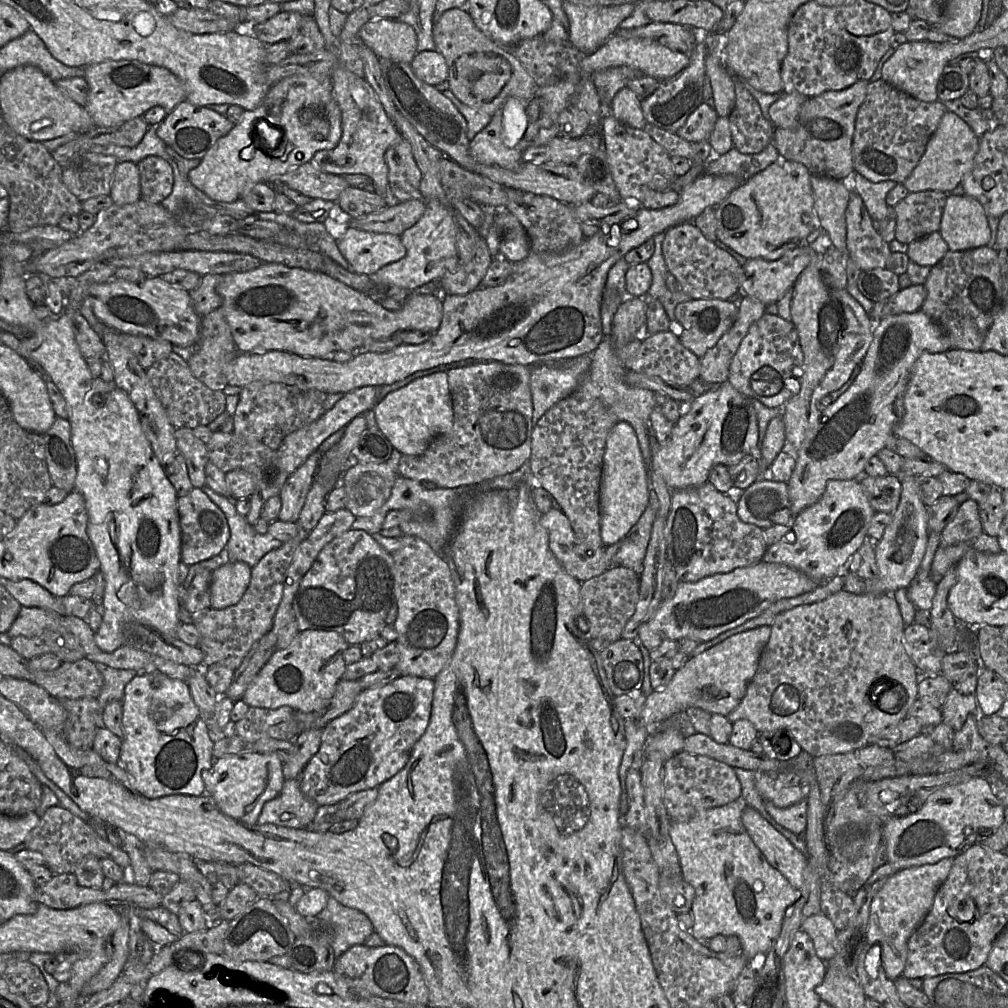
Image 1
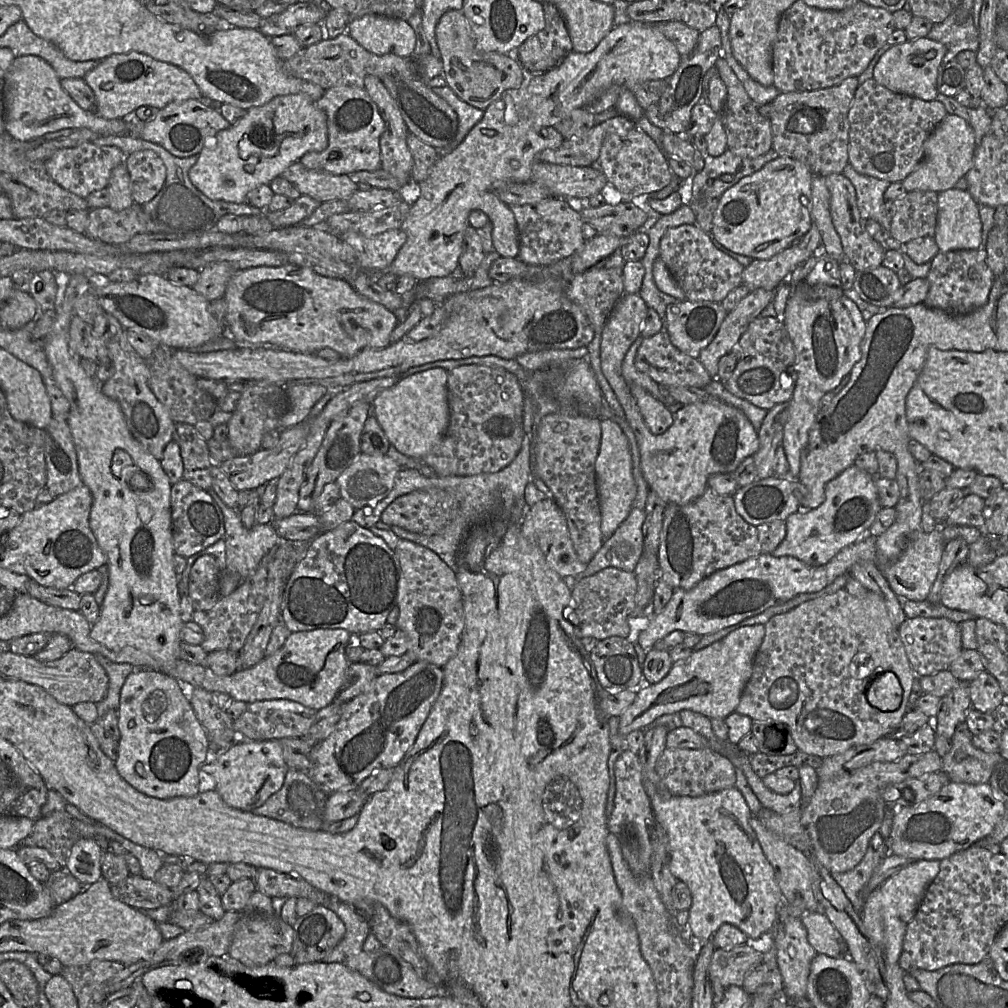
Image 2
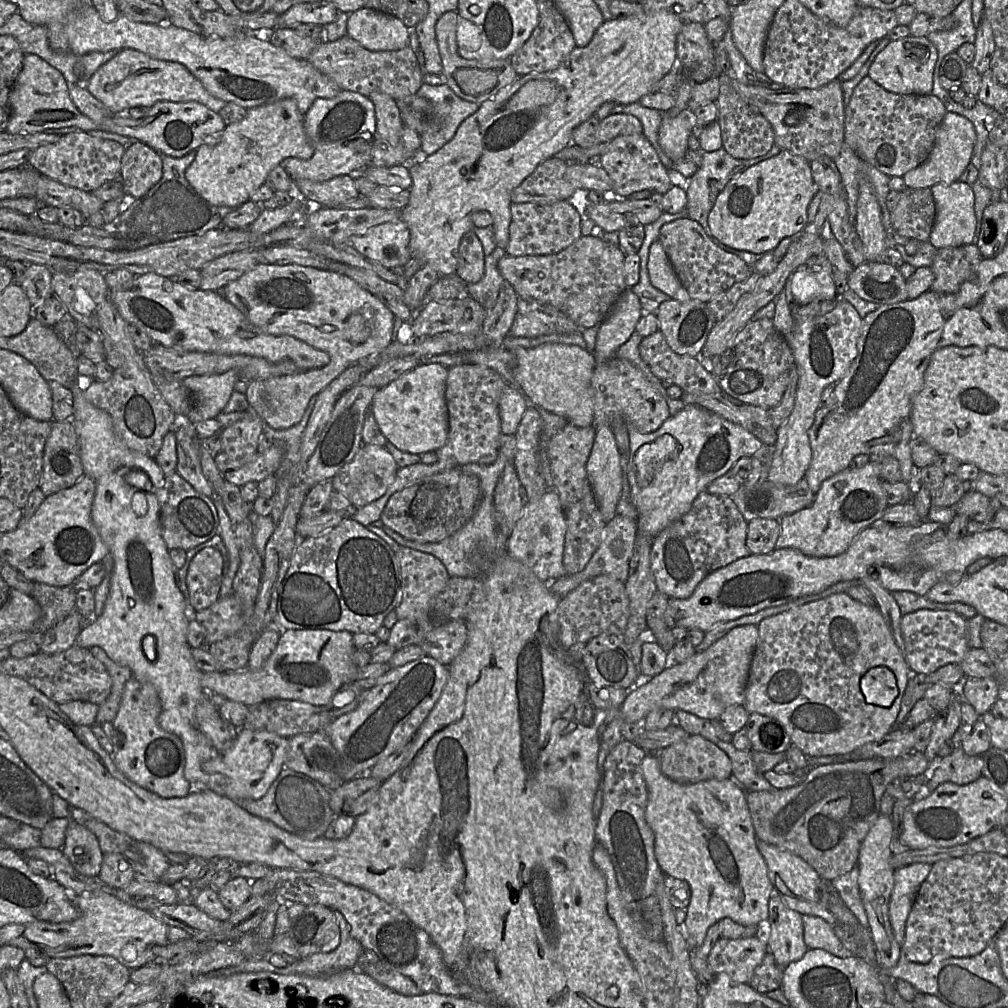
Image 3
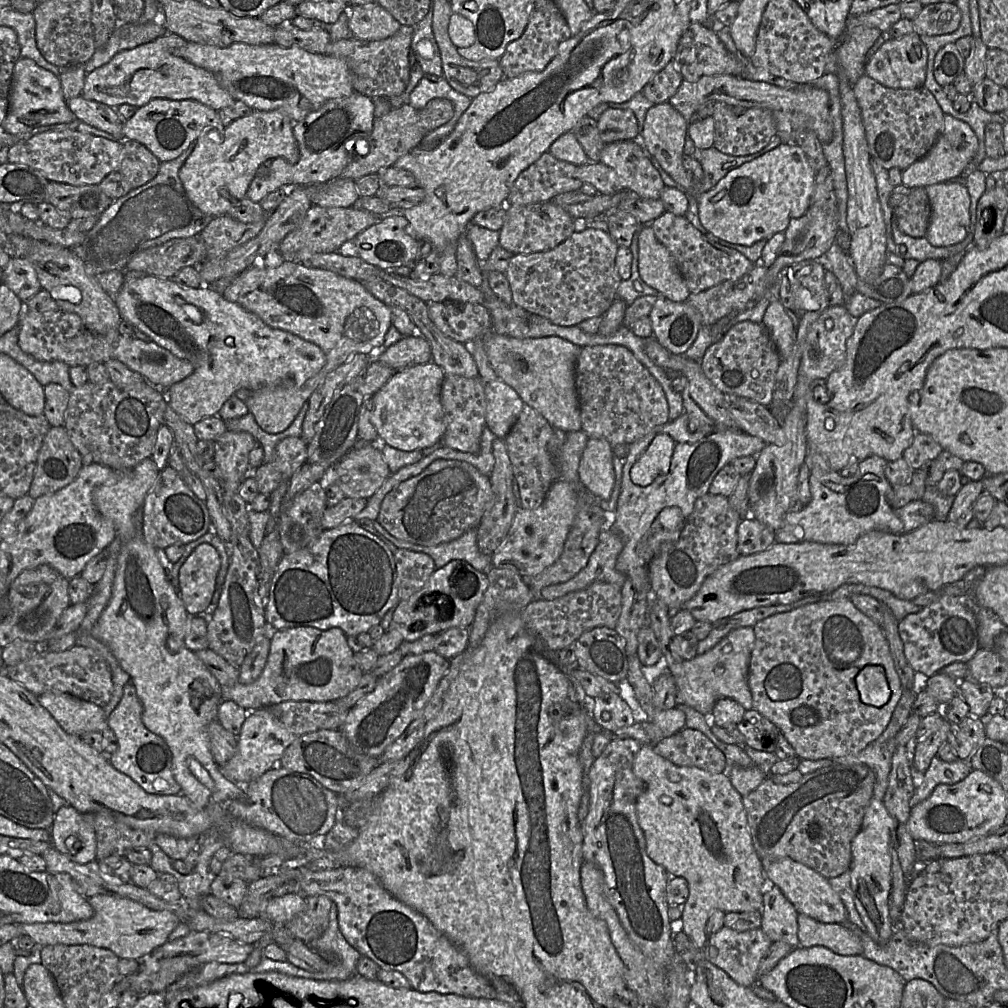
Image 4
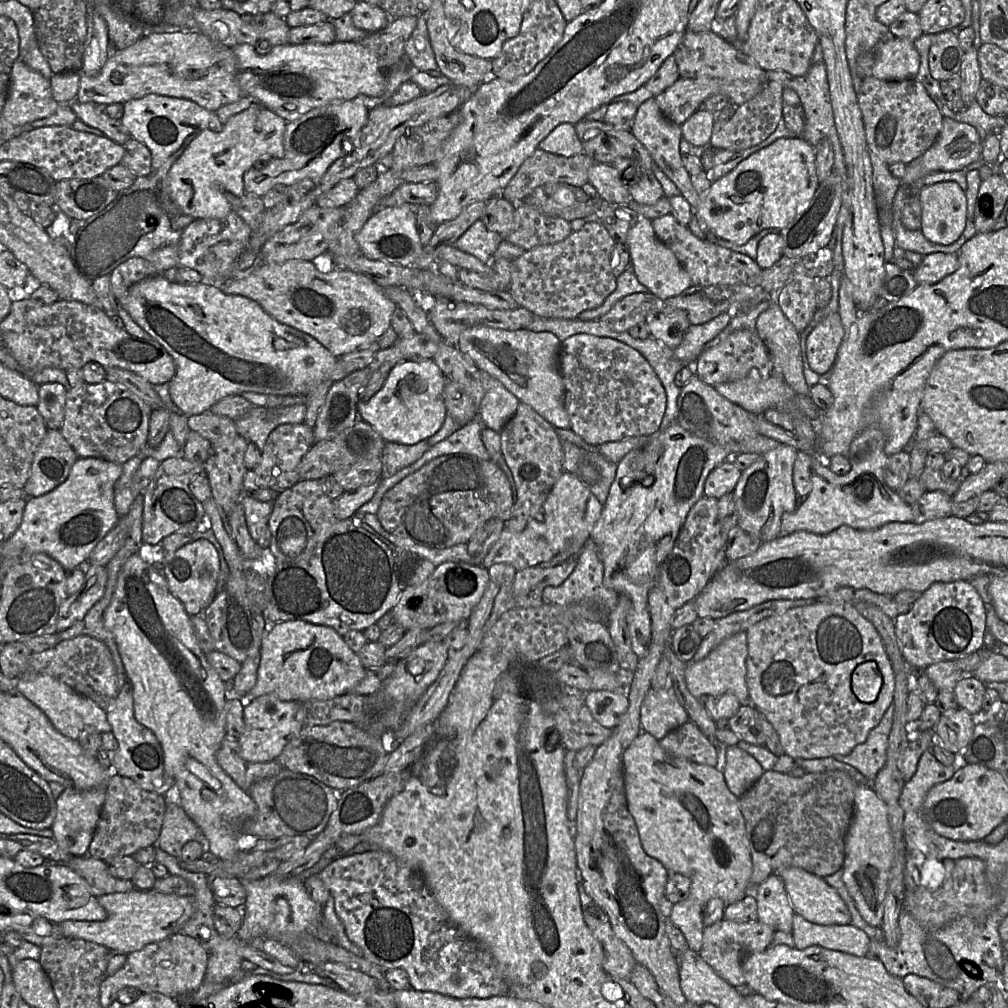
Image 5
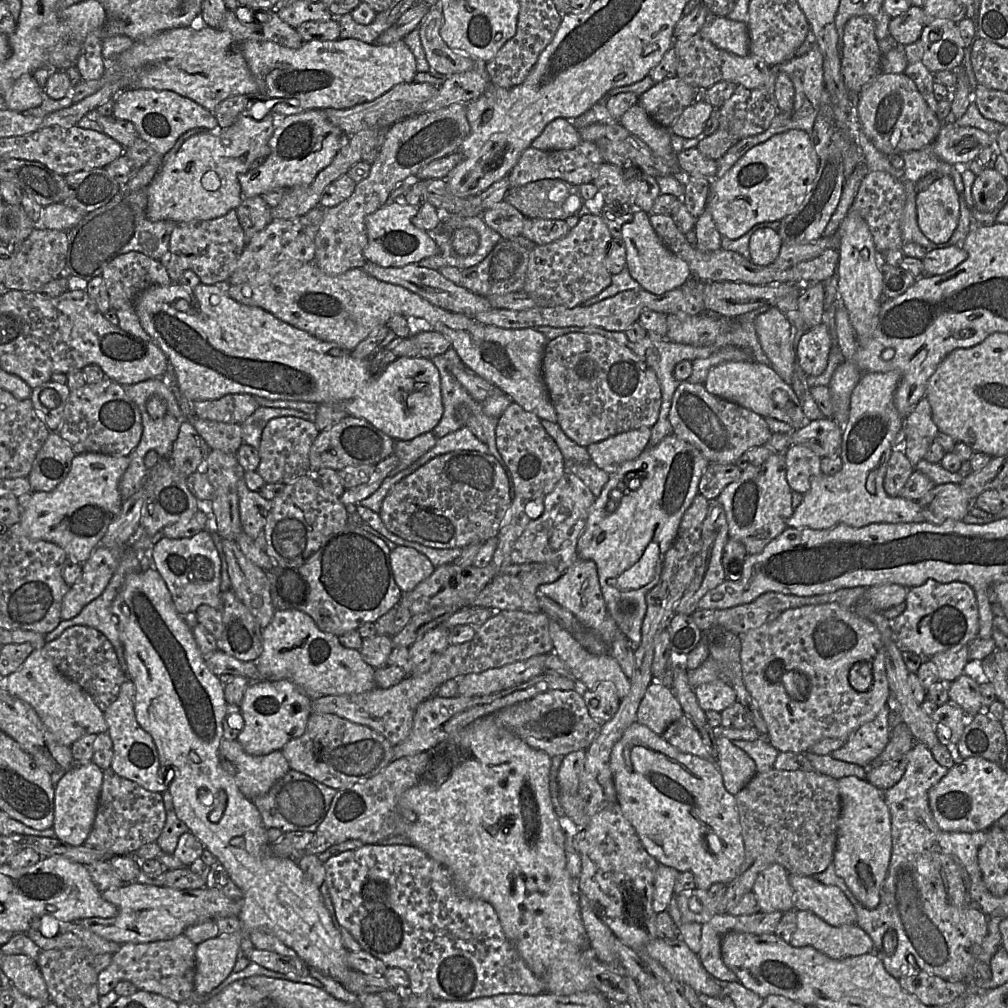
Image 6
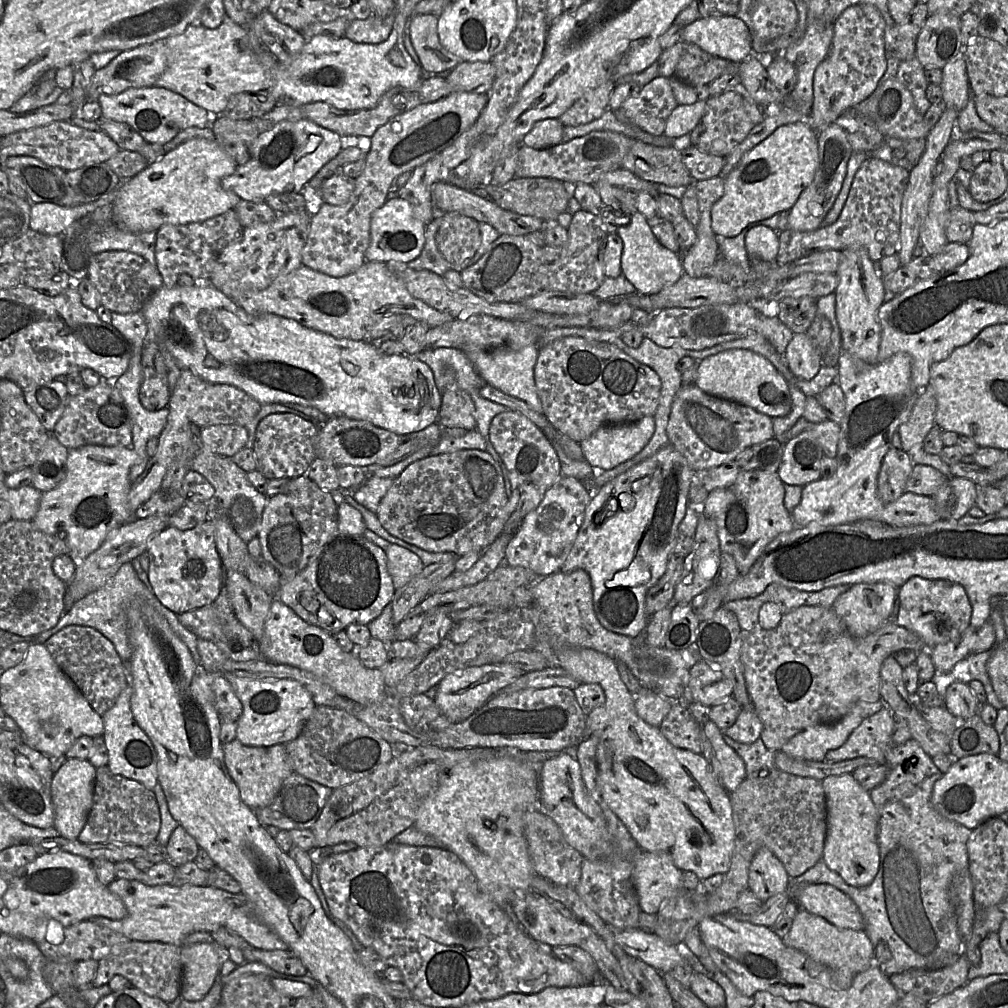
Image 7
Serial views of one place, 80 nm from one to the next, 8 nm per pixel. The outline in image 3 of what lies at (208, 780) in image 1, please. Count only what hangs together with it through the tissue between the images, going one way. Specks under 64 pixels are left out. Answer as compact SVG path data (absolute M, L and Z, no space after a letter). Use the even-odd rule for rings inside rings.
M240 728L237 739L228 750L219 753L201 765L205 773L221 773L226 776L224 796L239 802L245 799L257 800L263 797L284 768L284 759L289 738L265 730Z

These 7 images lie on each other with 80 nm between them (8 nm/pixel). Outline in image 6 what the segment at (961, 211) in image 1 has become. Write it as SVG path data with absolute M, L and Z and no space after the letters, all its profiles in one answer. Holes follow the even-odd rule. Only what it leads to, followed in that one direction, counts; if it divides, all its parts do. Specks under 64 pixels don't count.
M940 176L916 194L917 221L934 244L950 240L960 218L959 195L950 176Z

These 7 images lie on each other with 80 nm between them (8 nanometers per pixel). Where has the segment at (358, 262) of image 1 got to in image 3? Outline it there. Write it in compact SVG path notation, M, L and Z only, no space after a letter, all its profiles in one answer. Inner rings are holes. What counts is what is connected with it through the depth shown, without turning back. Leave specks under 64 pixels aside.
M401 220L386 222L370 228L362 235L349 238L349 244L366 259L387 269L404 267L412 258L410 233Z

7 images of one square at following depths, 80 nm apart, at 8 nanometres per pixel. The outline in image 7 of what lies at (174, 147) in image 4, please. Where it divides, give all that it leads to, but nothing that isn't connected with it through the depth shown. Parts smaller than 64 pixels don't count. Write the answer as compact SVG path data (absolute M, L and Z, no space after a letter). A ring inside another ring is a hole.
M153 85L143 88L128 88L116 95L102 94L96 101L101 106L103 119L128 124L148 143L165 145L186 128L208 126L206 109L163 87Z

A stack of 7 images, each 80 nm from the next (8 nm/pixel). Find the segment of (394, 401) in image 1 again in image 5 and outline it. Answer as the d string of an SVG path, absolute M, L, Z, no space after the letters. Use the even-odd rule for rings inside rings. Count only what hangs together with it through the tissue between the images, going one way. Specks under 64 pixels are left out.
M433 360L406 361L395 365L383 386L369 400L359 400L359 419L370 424L385 440L413 445L433 436L443 425L446 407L443 390L446 379Z

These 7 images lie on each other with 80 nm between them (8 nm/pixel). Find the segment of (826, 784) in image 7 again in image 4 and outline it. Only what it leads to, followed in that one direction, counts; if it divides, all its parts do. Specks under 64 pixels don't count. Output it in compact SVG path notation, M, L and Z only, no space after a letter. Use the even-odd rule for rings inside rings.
M873 797L865 811L861 829L851 844L852 860L849 872L854 903L867 927L867 933L879 945L885 945L894 931L889 915L892 828L893 819L883 802Z

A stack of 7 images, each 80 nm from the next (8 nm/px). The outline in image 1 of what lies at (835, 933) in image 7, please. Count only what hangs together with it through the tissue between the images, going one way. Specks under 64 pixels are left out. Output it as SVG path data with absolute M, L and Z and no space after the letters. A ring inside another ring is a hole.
M825 914L808 916L803 920L800 929L809 935L820 959L828 961L835 955L834 941L838 931Z

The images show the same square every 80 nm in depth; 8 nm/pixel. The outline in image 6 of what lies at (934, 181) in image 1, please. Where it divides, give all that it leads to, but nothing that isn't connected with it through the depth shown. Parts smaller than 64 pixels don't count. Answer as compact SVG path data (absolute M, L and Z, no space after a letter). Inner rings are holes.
M943 122L937 138L932 143L935 156L951 165L965 166L976 160L980 151L995 142L995 136L975 127L960 127Z

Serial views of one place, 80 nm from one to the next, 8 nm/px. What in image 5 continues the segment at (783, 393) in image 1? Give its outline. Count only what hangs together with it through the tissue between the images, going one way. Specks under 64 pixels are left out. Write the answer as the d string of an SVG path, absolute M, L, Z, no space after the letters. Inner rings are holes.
M741 329L730 334L718 345L704 349L694 365L694 373L704 383L715 387L717 384L734 382L750 375L766 379L773 372L773 363L766 345L756 330Z

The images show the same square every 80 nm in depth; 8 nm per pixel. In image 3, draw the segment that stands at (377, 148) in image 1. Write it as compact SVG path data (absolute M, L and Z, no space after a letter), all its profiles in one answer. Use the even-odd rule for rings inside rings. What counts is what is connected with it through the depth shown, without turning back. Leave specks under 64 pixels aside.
M341 90L333 98L317 98L304 114L304 131L313 145L313 156L306 160L286 158L280 163L294 182L302 179L321 182L340 175L356 177L371 165L375 106L368 97L350 90Z

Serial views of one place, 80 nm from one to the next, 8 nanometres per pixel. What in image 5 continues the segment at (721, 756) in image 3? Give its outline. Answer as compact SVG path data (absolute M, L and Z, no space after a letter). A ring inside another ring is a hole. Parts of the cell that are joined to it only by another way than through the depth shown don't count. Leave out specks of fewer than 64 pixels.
M691 720L667 733L659 743L672 756L682 757L699 764L717 766L716 748Z

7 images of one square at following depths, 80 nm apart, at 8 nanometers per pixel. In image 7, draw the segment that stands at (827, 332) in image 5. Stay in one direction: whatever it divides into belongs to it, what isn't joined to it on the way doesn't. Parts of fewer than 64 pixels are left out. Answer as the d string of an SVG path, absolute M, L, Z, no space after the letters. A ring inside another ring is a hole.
M806 333L794 334L783 357L789 370L799 379L812 379L821 367L821 356Z

